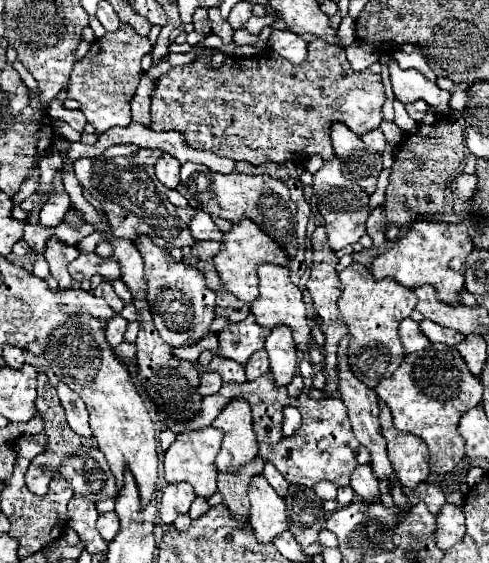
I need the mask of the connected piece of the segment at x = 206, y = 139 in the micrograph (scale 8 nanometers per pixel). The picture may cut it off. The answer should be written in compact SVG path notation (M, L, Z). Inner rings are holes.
M314 40L308 44L308 58L306 62L294 66L290 62L286 62L286 58L282 58L280 54L274 54L274 52L262 52L262 54L256 54L252 58L234 58L234 56L226 56L224 58L224 64L220 68L212 68L210 66L210 58L212 54L210 52L204 52L198 56L196 62L192 64L184 64L184 66L176 66L176 68L170 68L162 78L160 82L156 84L156 90L152 92L152 108L150 108L150 114L152 114L152 120L150 120L150 128L156 130L156 132L168 132L168 130L176 130L182 134L184 142L194 148L194 150L208 150L208 152L214 152L216 156L226 156L226 158L232 158L232 160L246 160L250 164L262 164L262 162L274 162L274 164L284 164L284 162L294 162L294 154L296 156L302 156L302 158L308 158L310 154L318 154L324 162L328 162L328 158L334 156L334 150L332 150L332 142L330 142L330 126L332 122L342 122L342 124L350 124L350 128L356 128L360 126L362 128L362 134L374 130L380 126L382 122L382 116L380 116L380 110L382 110L382 104L384 104L384 86L382 86L382 78L380 74L370 74L370 72L354 72L350 68L350 62L344 54L344 50L340 46L334 46L334 44L328 44L328 42L322 42L322 40Z

